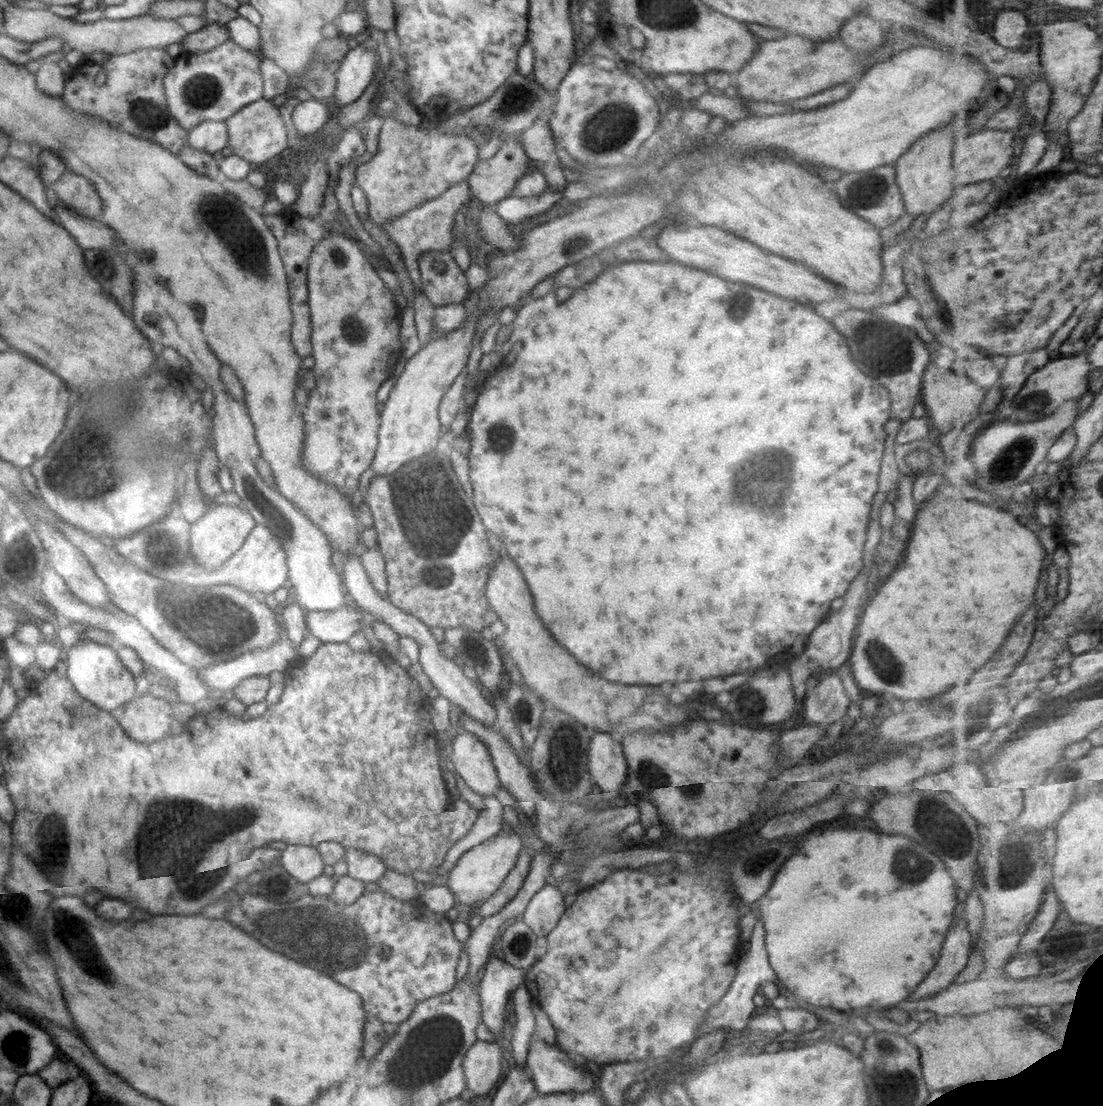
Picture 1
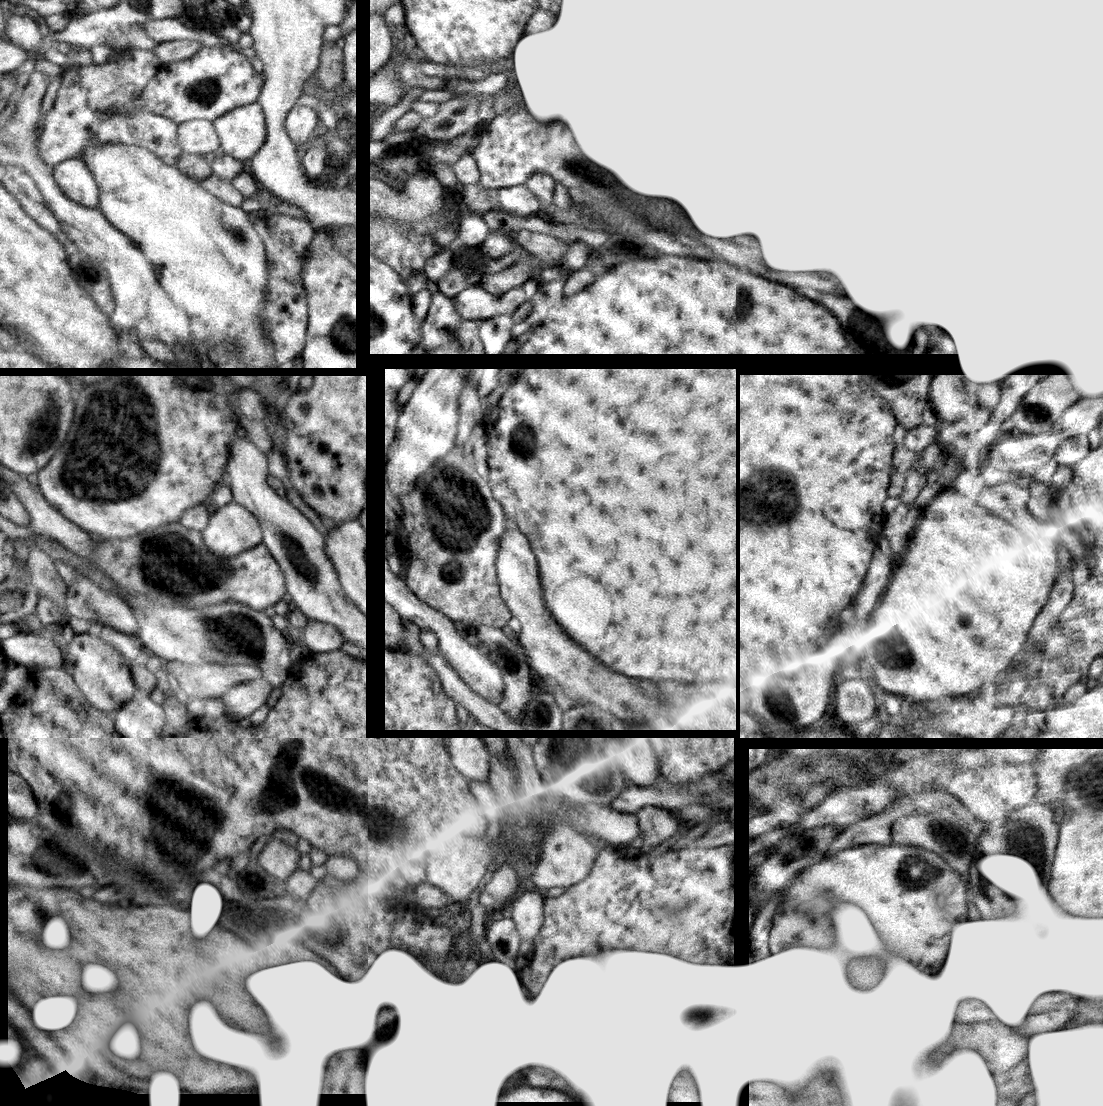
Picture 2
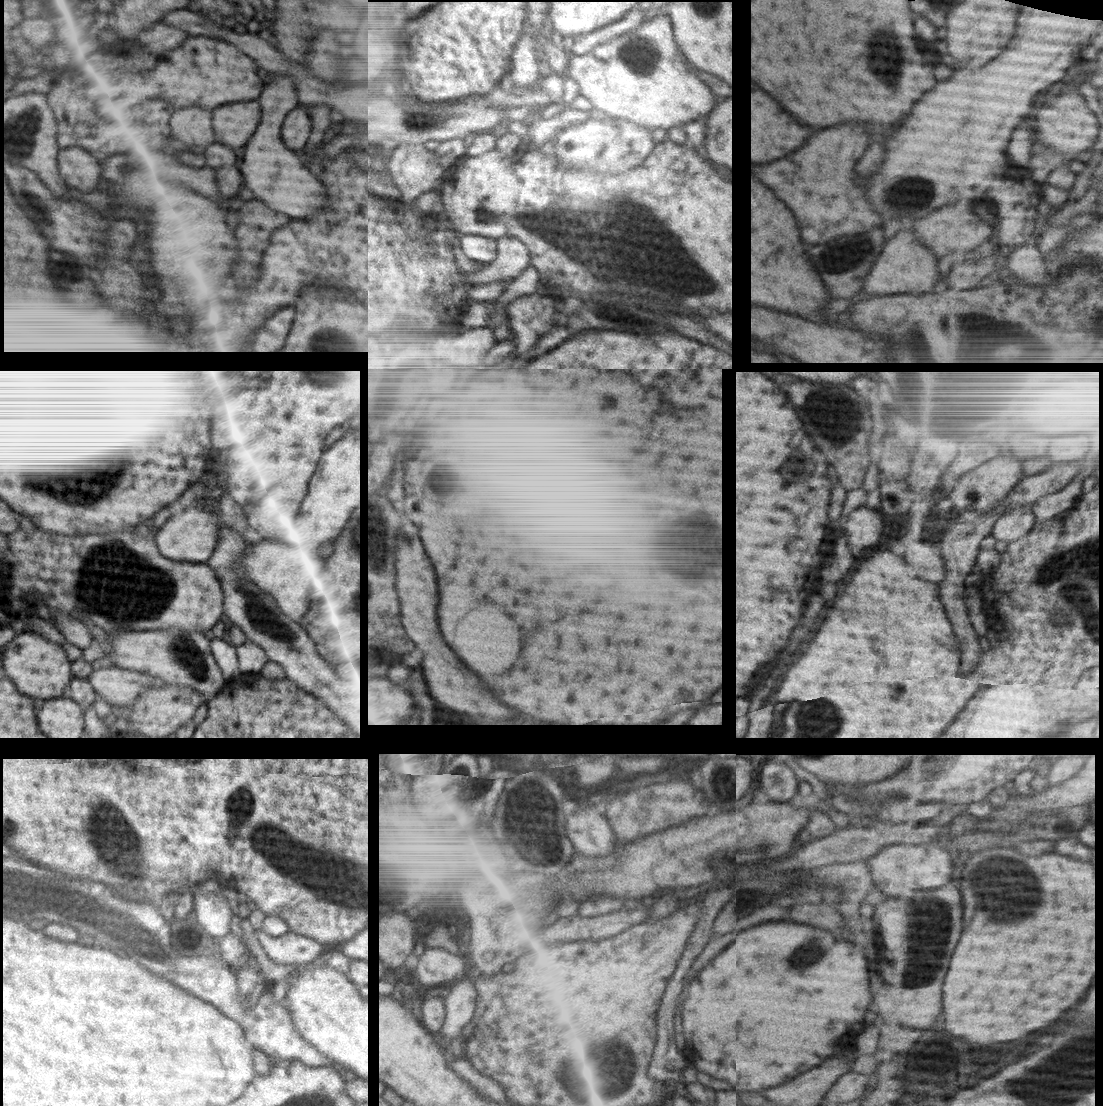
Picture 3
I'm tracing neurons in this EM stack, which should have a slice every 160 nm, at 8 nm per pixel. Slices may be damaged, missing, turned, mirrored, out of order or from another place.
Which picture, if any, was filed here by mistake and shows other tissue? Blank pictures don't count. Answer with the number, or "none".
none

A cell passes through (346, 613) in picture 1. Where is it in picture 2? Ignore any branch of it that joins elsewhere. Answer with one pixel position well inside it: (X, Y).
(318, 637)

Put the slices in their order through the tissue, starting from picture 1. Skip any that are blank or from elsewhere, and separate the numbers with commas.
1, 2, 3

